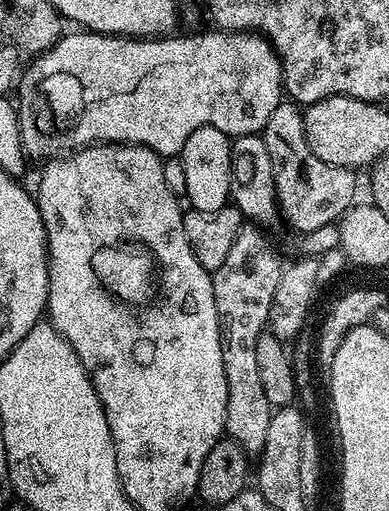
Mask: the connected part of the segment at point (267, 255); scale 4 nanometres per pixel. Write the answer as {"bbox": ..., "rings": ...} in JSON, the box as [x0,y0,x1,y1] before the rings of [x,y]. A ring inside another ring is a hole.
{"bbox":[212,224,282,455],"rings":[[[245,224],[234,239],[222,267],[212,274],[214,307],[218,311],[222,367],[226,371],[226,415],[224,427],[227,436],[243,447],[249,455],[258,455],[266,443],[266,430],[274,407],[262,391],[262,374],[258,371],[258,335],[268,329],[270,302],[278,288],[282,261],[276,258],[276,249],[264,238],[265,231],[255,224]]]}

